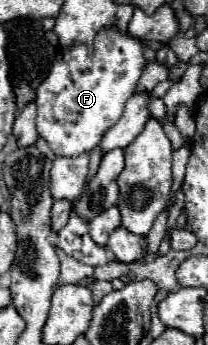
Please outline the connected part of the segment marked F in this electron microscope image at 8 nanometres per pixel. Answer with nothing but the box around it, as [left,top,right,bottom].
[37,28,145,156]

